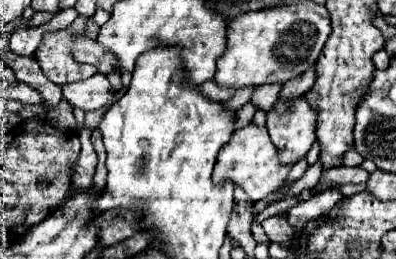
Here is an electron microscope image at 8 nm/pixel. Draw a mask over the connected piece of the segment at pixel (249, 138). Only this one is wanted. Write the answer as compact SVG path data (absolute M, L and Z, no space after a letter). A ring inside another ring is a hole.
M250 122L248 126L236 130L236 134L232 136L232 142L222 146L212 178L216 184L224 182L224 180L232 180L234 184L238 184L246 190L246 194L252 202L258 202L258 200L266 198L268 194L272 194L274 190L278 190L282 186L282 182L286 180L288 172L292 170L292 164L280 164L278 154L280 154L280 150L272 144L266 126L256 126Z

